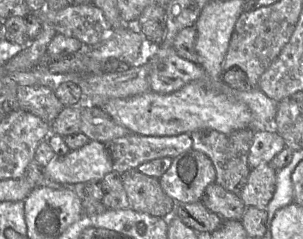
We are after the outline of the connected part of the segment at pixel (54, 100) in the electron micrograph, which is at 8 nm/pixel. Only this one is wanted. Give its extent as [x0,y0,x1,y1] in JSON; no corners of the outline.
[17,86,63,124]

